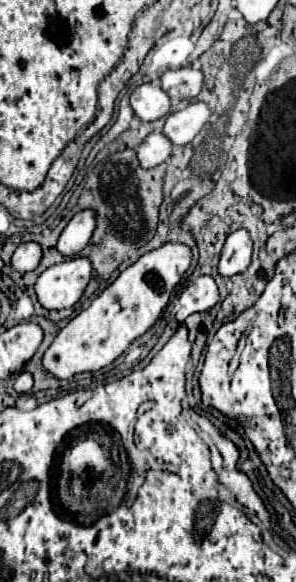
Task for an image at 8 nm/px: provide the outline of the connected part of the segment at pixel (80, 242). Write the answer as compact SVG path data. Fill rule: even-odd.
M92 211L76 213L58 239L58 245L56 245L58 251L66 257L78 255L86 247L86 243L90 241L94 227L96 227L96 221L94 221Z

